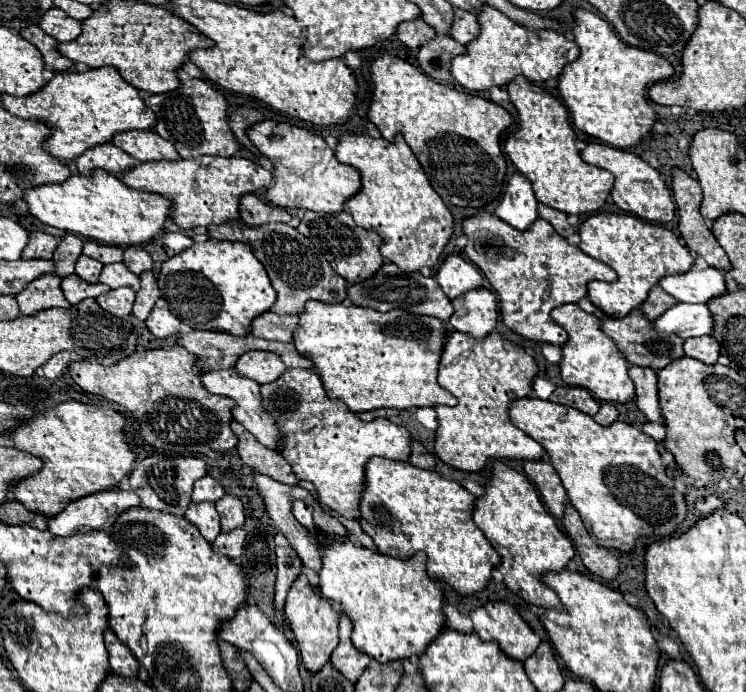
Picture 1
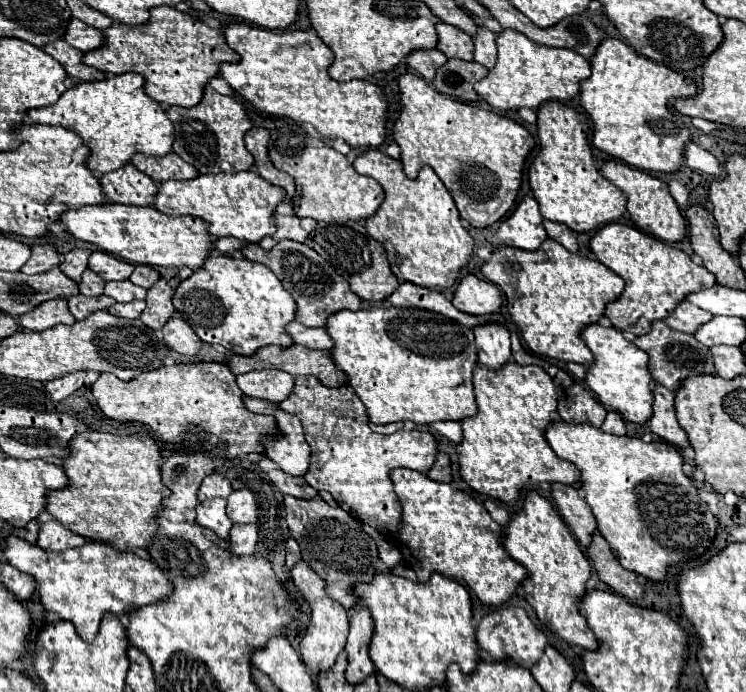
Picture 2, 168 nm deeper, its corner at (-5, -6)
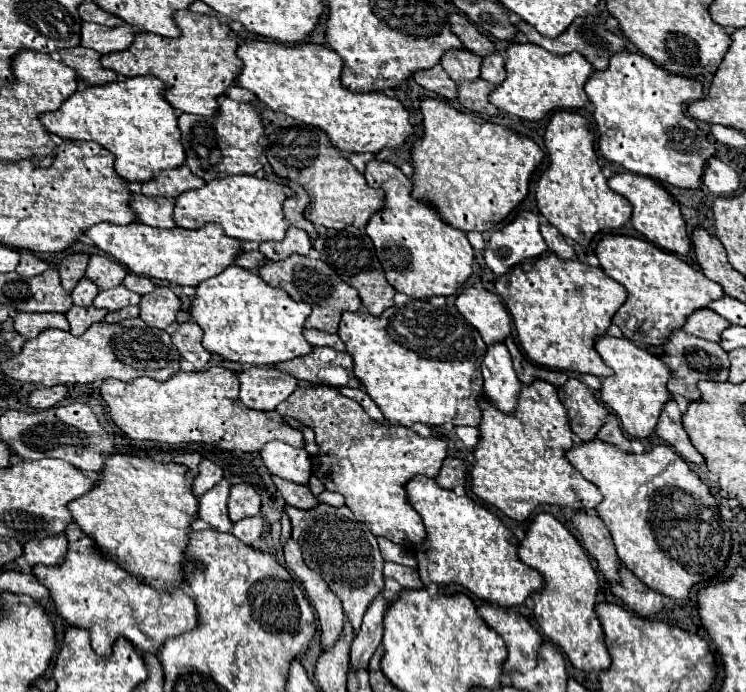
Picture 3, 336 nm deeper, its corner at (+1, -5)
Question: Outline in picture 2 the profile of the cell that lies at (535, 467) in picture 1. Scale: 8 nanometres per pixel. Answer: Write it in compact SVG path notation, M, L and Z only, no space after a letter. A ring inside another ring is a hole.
M552 485L552 495L560 509L560 515L564 517L564 521L568 523L580 545L582 547L590 545L590 537L594 537L598 527L594 515L590 513L586 501L580 497L578 489L566 485Z

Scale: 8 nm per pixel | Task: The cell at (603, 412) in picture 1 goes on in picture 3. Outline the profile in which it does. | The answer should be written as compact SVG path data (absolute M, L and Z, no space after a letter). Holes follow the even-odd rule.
M614 414L606 416L606 422L600 428L598 438L604 440L604 442L610 442L614 446L618 446L620 450L630 450L630 440L624 436L624 432L622 432L622 428L618 424L618 418Z

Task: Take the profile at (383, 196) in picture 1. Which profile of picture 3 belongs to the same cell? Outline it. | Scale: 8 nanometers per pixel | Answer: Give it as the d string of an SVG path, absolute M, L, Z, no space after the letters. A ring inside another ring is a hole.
M374 158L366 162L364 178L372 188L384 190L384 208L370 218L366 234L376 248L390 286L412 298L456 294L472 274L474 250L466 232L444 222L432 204L412 198L410 180L398 166Z

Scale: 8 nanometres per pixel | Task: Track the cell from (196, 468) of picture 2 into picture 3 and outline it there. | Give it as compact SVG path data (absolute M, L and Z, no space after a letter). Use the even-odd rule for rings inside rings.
M188 452L188 454L180 454L180 456L174 458L174 462L180 462L184 466L188 466L188 476L196 474L196 466L198 466L200 460L202 460L202 456L198 452Z

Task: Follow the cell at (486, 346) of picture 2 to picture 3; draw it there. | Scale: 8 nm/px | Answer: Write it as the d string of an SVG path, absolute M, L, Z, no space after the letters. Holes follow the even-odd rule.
M502 342L488 346L482 362L482 376L486 396L490 396L502 412L514 412L520 380L512 368L510 352Z

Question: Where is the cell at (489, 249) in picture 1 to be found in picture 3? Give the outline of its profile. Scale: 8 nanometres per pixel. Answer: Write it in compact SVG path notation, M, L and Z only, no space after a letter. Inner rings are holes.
M546 252L516 264L510 272L498 276L494 286L512 314L520 346L532 362L552 370L588 372L600 378L612 374L594 350L594 336L608 330L614 312L626 300L626 290L600 268L590 268L578 260L562 260L554 252Z

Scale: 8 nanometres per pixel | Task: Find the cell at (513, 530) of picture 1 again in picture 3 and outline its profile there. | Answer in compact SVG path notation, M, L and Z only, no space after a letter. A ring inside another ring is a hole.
M540 512L532 518L524 540L520 540L518 556L524 564L544 576L544 588L532 594L534 620L538 622L542 632L568 654L574 668L598 672L610 666L604 634L598 616L594 614L596 592L600 590L598 576L578 540L552 514Z

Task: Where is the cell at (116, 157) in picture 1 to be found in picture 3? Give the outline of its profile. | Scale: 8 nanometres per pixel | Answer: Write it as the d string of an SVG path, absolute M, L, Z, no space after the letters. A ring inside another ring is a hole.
M132 192L128 206L136 214L136 218L148 226L158 226L158 228L176 226L172 220L172 204L164 196L146 196L142 192Z

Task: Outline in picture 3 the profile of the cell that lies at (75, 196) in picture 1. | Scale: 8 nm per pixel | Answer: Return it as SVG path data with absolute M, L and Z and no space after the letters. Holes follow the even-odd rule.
M98 222L84 232L102 252L110 254L116 262L126 266L134 274L142 274L148 278L168 280L174 284L196 286L206 278L220 274L226 266L234 264L234 258L242 250L240 240L232 240L224 236L218 224L206 224L198 230L186 228L154 228L142 222L130 222L126 226Z

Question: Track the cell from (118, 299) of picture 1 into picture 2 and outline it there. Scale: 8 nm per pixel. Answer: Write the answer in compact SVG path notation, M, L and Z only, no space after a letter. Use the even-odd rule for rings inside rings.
M130 301L130 303L114 303L108 311L112 315L118 315L118 317L126 317L126 319L138 319L140 313L144 311L146 303L144 301Z

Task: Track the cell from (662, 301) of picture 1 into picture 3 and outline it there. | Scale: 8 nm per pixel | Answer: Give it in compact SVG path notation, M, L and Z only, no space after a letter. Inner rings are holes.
M700 308L700 310L694 310L686 318L682 330L692 336L698 336L698 338L718 342L718 336L726 326L728 326L728 320L724 320L722 316L718 316L716 312L708 310L708 308Z

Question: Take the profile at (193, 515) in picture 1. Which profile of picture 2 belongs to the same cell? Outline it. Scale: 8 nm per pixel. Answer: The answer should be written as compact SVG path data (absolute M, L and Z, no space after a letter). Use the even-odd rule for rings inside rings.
M210 499L196 505L196 523L212 529L218 537L228 537L232 529L232 521L226 515L226 499Z

